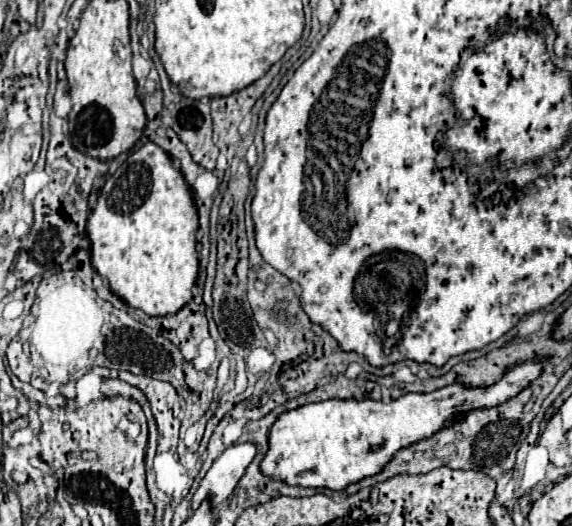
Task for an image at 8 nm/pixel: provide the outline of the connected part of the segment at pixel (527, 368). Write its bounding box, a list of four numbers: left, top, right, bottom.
[261,357,547,491]

